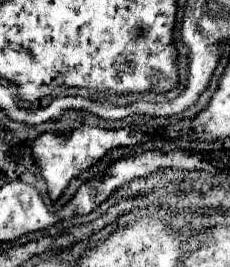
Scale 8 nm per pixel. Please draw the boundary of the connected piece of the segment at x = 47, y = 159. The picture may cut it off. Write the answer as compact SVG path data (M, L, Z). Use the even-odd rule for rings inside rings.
M81 125L79 129L75 129L69 135L43 133L33 143L33 155L37 159L37 165L39 165L41 173L43 173L43 179L47 183L49 197L55 203L63 195L63 191L67 189L71 179L75 179L79 173L87 171L91 165L101 161L111 149L133 147L133 145L139 145L139 143L145 143L145 141L147 141L147 133L137 133L133 127L113 131L113 129L99 129L99 127Z

